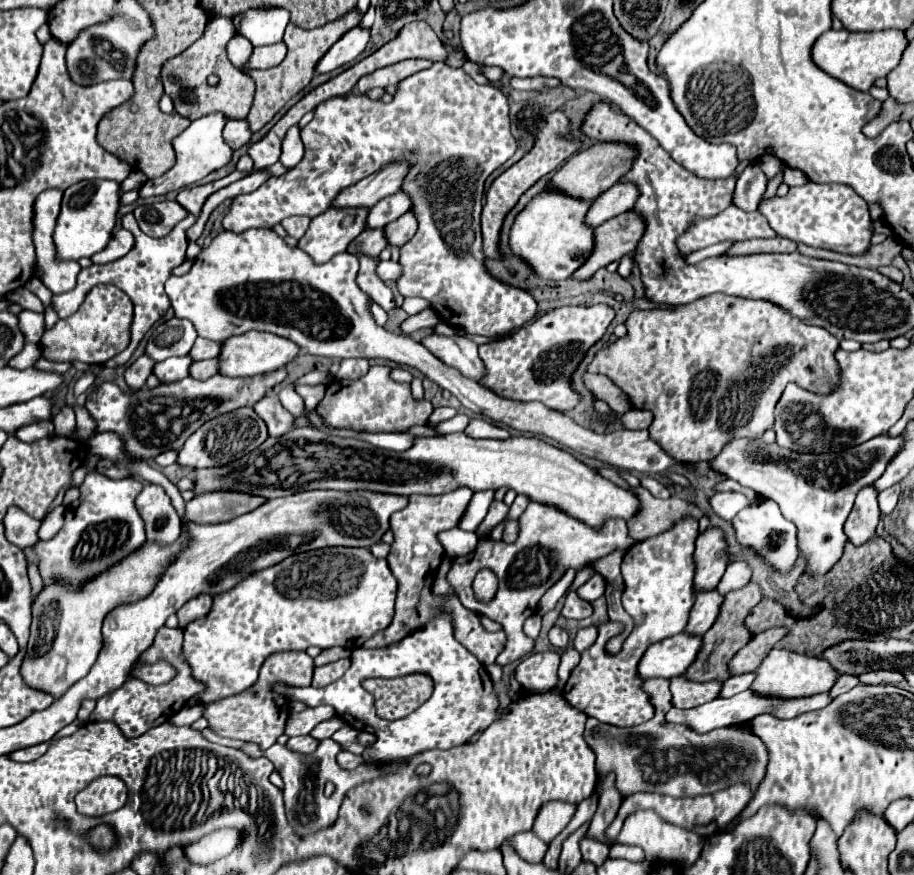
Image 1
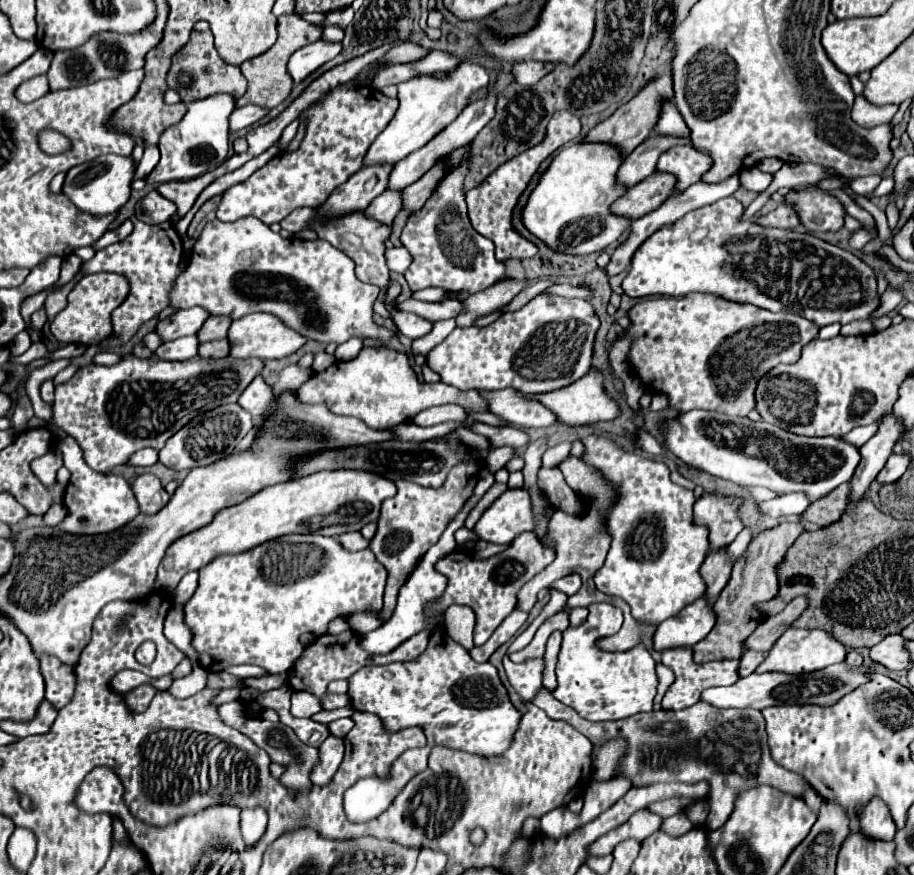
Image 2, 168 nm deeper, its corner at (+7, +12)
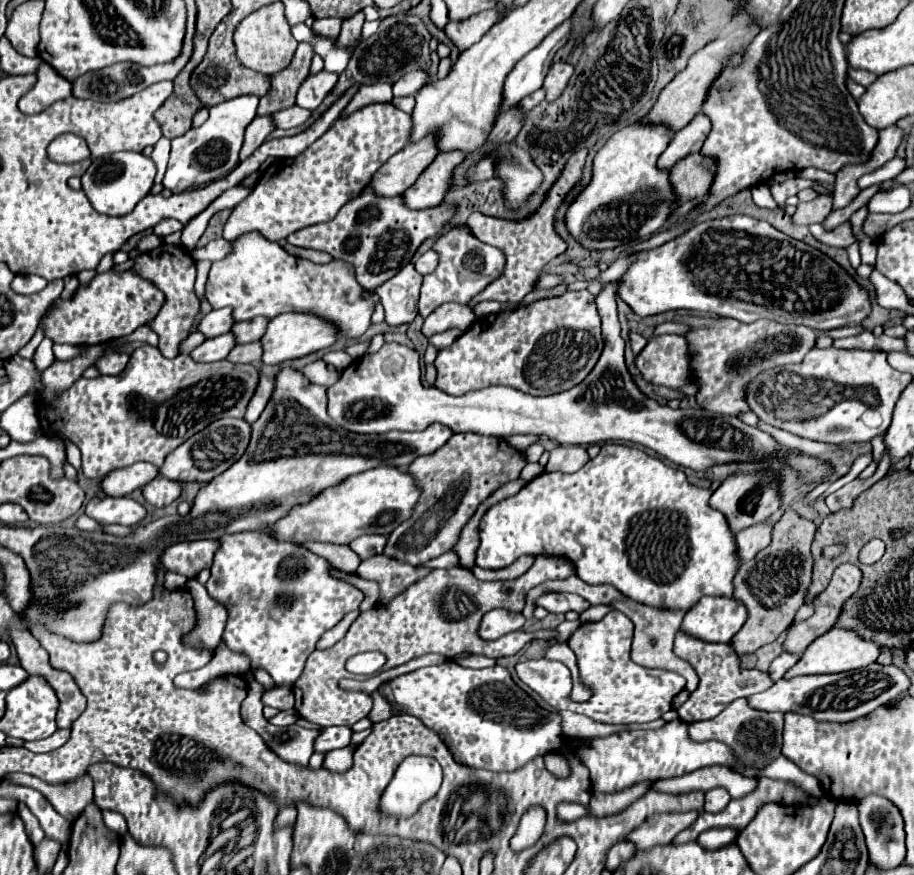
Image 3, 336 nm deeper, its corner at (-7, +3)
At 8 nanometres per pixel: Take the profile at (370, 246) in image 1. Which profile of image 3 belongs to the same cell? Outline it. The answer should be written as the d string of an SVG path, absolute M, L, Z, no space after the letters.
M448 151L440 153L416 179L416 183L402 195L404 205L408 209L428 209L442 201L446 191L450 189L452 169L464 161L464 151Z

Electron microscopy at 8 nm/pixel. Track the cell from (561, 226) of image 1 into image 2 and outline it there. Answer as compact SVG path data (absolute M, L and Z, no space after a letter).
M576 142L564 148L530 194L522 210L524 226L552 250L576 256L600 252L620 240L632 224L628 216L618 216L610 210L614 200L628 192L616 178L622 160L620 148L606 142Z

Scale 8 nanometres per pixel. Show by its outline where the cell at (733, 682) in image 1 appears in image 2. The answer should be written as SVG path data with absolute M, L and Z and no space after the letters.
M748 650L748 652L740 658L740 676L752 674L766 656L768 656L768 652L752 652L752 650Z

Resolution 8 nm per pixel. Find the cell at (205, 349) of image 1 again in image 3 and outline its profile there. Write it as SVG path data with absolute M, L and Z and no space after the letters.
M256 317L252 321L242 321L232 325L232 335L236 337L236 343L252 343L258 341L264 335L264 329L268 325L266 317Z

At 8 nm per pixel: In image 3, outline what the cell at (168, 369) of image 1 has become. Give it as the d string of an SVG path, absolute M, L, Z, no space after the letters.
M224 333L220 337L212 337L206 339L200 347L196 347L190 357L196 363L214 363L214 361L222 361L226 359L226 355L232 351L232 347L236 345L232 333Z

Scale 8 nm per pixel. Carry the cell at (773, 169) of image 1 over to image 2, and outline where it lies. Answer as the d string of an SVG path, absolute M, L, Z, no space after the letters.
M764 158L762 162L758 162L756 164L756 168L758 170L762 170L762 172L770 172L770 174L774 174L776 170L780 170L782 168L782 160L778 160L778 158Z

